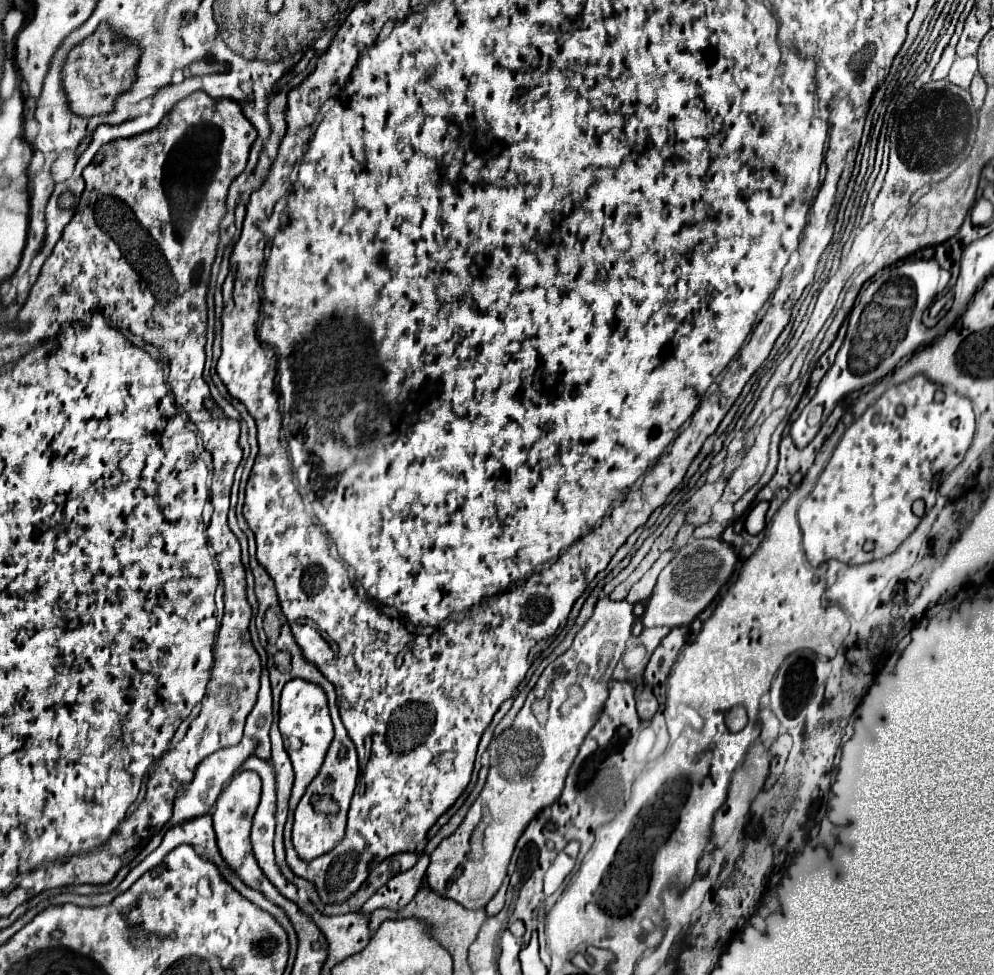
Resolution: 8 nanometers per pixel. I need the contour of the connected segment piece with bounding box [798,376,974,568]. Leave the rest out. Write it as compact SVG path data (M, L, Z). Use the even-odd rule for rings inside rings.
M914 376L914 378L910 378L908 382L902 382L902 384L898 384L898 386L890 386L890 388L878 398L878 402L872 404L872 406L870 406L858 420L854 420L854 424L844 432L844 436L842 436L838 448L834 450L834 454L832 454L832 458L830 458L830 462L828 462L828 466L826 466L826 470L820 474L818 484L814 486L812 494L802 502L802 506L800 506L800 510L798 510L798 520L800 520L802 534L804 534L804 550L806 550L808 562L810 562L814 568L820 566L822 562L828 562L828 560L838 560L838 562L844 562L844 564L864 564L864 562L870 562L870 560L884 558L884 556L892 554L892 552L914 532L914 528L916 528L918 522L920 522L920 518L912 514L912 502L914 502L914 500L924 500L924 502L926 502L926 508L932 508L932 506L934 506L934 502L936 502L936 490L934 490L932 482L934 482L936 474L942 472L942 476L944 476L944 474L948 474L950 470L954 470L954 468L962 462L964 454L968 452L968 448L970 448L970 444L972 444L972 436L974 436L974 410L972 410L972 402L970 402L966 396L956 394L952 388L942 388L942 386L934 384L934 382L930 382L926 376ZM936 390L942 390L942 392L944 392L944 400L942 400L942 402L936 402L936 400L934 400ZM866 540L874 540L874 542L876 542L876 550L874 550L874 552L864 552L864 550L862 550L862 546L864 546Z

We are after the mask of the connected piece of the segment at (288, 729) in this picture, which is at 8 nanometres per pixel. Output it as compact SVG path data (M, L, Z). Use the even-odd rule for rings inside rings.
M294 678L284 686L282 698L280 698L280 732L284 738L284 748L292 760L294 774L296 774L292 794L294 794L294 790L298 790L300 798L302 798L308 784L318 774L318 770L324 762L326 750L334 736L326 694L320 686L314 686L312 682L306 682L302 678Z

